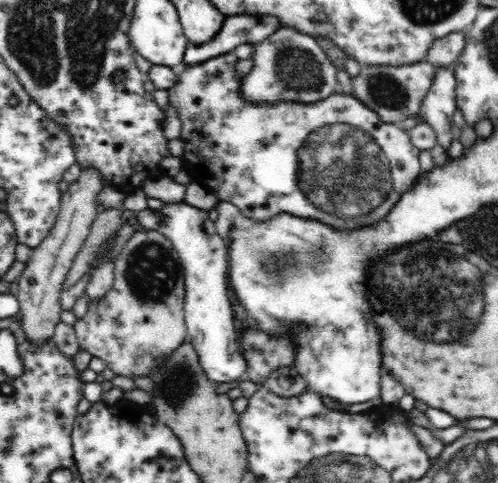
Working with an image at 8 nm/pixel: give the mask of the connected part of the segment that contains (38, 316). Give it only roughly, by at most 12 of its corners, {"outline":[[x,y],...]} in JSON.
{"outline":[[84,168],[61,193],[55,225],[17,277],[33,346],[61,322],[62,284],[107,186]]}

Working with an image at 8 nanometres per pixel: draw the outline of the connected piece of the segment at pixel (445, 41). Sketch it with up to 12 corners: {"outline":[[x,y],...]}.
{"outline":[[465,30],[436,39],[425,61],[454,65],[465,45]]}

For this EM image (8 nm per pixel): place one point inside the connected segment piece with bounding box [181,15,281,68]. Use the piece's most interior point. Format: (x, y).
(237, 29)

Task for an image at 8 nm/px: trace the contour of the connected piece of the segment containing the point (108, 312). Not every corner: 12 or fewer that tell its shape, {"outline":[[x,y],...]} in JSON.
{"outline":[[132,233],[73,326],[116,376],[188,341],[172,241]]}

